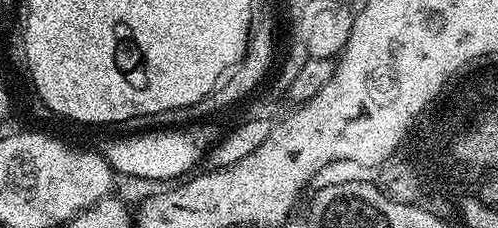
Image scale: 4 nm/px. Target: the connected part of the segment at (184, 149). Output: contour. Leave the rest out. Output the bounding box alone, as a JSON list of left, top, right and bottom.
[103,122,223,182]

